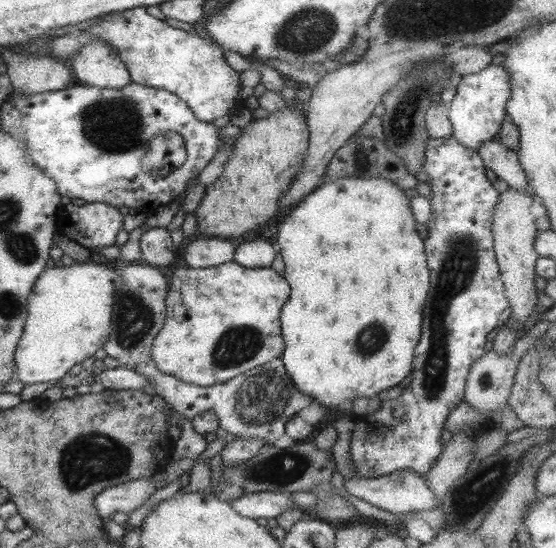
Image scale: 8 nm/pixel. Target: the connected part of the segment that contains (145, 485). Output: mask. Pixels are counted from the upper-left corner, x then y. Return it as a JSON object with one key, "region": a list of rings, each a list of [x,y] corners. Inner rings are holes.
{"region":[[[154,474],[150,478],[138,478],[138,480],[102,490],[93,501],[98,516],[103,520],[110,520],[117,512],[130,515],[157,490],[154,488],[156,479],[158,475]]]}

